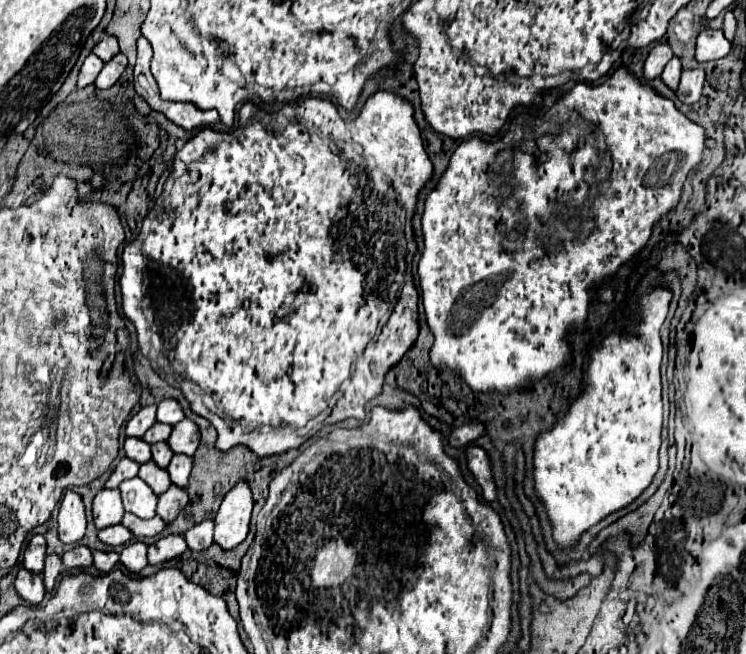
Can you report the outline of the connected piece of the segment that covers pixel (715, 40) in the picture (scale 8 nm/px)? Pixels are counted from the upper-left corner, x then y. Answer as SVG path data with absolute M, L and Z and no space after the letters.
M702 29L698 35L698 41L696 41L694 59L698 63L706 63L706 61L722 59L724 55L728 55L728 51L730 51L730 41L726 41L722 31Z

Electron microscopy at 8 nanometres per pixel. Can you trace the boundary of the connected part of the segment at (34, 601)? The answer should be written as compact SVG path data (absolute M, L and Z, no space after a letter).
M20 569L14 581L16 593L20 599L24 599L30 605L38 605L44 599L44 585L42 585L42 573L34 575L26 569Z

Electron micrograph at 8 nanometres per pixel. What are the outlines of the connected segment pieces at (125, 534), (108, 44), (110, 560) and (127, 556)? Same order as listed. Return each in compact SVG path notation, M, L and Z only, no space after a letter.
M112 525L112 527L106 527L102 531L98 531L98 539L104 543L104 545L110 545L110 547L118 547L118 545L126 545L132 541L132 533L122 527L122 525Z
M104 37L104 39L94 47L94 53L96 53L104 63L108 63L118 51L120 51L120 49L118 49L118 41L114 41L112 37Z
M92 551L92 557L94 557L94 567L96 567L100 573L108 573L108 571L114 569L116 563L118 563L118 553Z
M134 541L134 543L126 545L122 549L122 553L120 553L120 563L132 573L142 571L146 567L146 563L148 563L146 561L146 549L148 547L144 543L140 543L140 541Z

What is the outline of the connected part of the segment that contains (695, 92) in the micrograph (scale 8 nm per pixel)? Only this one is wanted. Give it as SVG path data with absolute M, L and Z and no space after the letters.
M694 69L694 71L682 71L680 77L680 85L676 89L676 97L686 103L692 105L700 99L702 95L702 87L704 87L704 71L702 69Z

